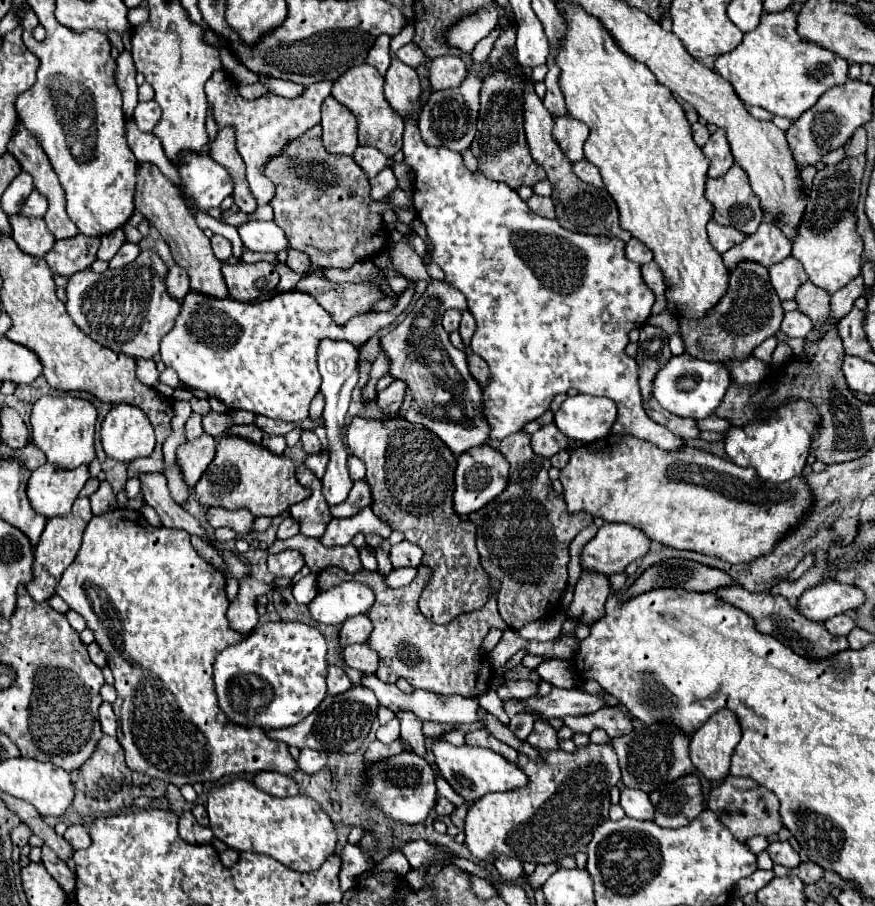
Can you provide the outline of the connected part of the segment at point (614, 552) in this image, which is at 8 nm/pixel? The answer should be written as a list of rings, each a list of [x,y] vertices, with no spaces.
[[[605,524],[583,548],[581,566],[601,574],[617,574],[649,552],[651,540],[635,526]]]

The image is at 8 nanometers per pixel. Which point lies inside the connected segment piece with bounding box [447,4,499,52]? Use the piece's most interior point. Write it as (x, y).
(470, 30)

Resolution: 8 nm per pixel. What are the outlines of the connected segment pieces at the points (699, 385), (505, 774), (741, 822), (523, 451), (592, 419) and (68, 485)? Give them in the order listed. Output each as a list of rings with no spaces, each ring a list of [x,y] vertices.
[[[679,354],[679,356],[673,356],[669,364],[659,370],[659,376],[655,376],[653,398],[671,414],[703,420],[715,414],[729,384],[731,384],[731,376],[723,364],[705,362],[689,354]]]
[[[437,740],[433,744],[435,754],[435,766],[441,772],[441,776],[451,784],[451,788],[461,794],[467,804],[473,804],[475,800],[483,798],[489,792],[509,792],[527,786],[529,778],[527,774],[517,766],[507,762],[503,756],[499,756],[493,750],[487,748],[475,748],[475,746],[453,746],[447,742]]]
[[[727,776],[727,780],[715,788],[711,788],[709,798],[707,798],[709,810],[713,810],[719,820],[729,828],[729,832],[739,840],[749,840],[753,836],[765,836],[773,838],[783,830],[783,820],[779,814],[779,798],[757,784],[751,778],[737,778],[737,776]]]
[[[519,432],[501,440],[501,454],[509,460],[509,484],[501,496],[497,496],[491,504],[471,514],[469,518],[477,524],[477,550],[481,554],[483,568],[489,576],[495,576],[501,582],[501,590],[497,594],[497,606],[501,618],[509,628],[521,628],[527,622],[539,620],[551,606],[559,606],[561,594],[567,588],[567,564],[569,564],[569,544],[571,540],[587,526],[593,524],[593,516],[587,512],[569,514],[563,496],[555,494],[551,488],[551,480],[547,476],[551,464],[543,456],[535,456],[529,444],[529,436]]]
[[[589,394],[569,396],[555,412],[555,424],[559,430],[577,442],[593,442],[613,434],[615,420],[615,402]]]
[[[51,464],[39,466],[27,482],[27,498],[33,512],[45,518],[67,516],[79,490],[89,480],[87,468],[73,468],[67,472],[55,472]]]

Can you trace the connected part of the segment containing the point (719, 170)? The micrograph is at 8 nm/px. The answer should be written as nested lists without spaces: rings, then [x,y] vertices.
[[[717,130],[715,134],[711,134],[711,138],[707,140],[707,144],[703,146],[703,154],[711,162],[709,172],[707,172],[709,178],[721,178],[733,166],[733,162],[735,162],[733,154],[729,150],[727,134],[723,130]]]

